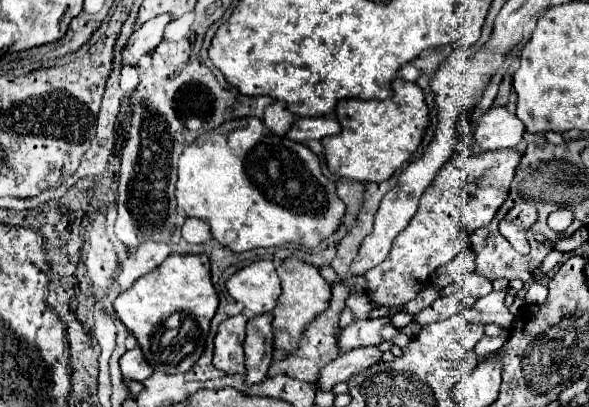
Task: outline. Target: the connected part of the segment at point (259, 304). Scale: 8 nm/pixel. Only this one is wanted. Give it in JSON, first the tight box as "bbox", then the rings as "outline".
{"bbox":[226,260,282,316],"outline":[[[272,260],[254,262],[228,278],[226,288],[236,302],[242,302],[254,316],[268,314],[282,292]]]}

